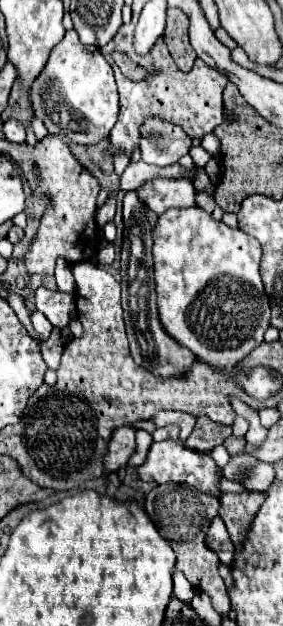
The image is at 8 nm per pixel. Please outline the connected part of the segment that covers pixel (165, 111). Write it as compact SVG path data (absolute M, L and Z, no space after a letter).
M122 24L120 30L116 32L116 38L112 38L106 44L106 48L100 48L104 58L108 56L108 60L110 60L112 52L118 50L118 52L124 52L126 56L130 56L130 60L134 60L138 64L144 64L144 68L148 68L150 72L154 72L154 70L158 70L158 72L152 74L144 82L130 82L120 74L118 66L112 62L116 84L118 84L118 94L120 94L120 116L118 116L116 126L110 132L110 150L108 152L114 154L120 148L130 156L134 146L140 140L140 126L144 124L144 118L152 118L152 116L164 118L164 120L180 126L182 130L186 130L186 134L190 138L202 138L204 134L210 134L224 120L222 92L224 92L224 86L228 84L226 74L222 74L220 70L212 70L202 60L196 60L194 68L184 74L182 70L178 70L176 62L172 60L170 52L166 50L166 44L162 40L158 40L154 44L150 54L140 58L132 50L130 36L132 36L132 24Z

